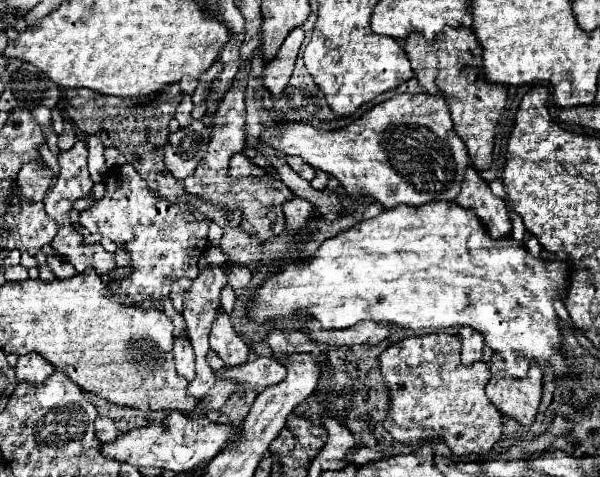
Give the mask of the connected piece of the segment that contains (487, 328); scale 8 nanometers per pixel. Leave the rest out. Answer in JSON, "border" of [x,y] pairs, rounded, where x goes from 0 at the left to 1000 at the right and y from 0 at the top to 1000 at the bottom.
{"border":[[[720,423],[720,428],[707,428],[707,432],[680,432],[680,428],[663,428],[657,436],[640,440],[633,453],[617,457],[610,465],[593,470],[590,478],[580,478],[573,486],[563,486],[557,499],[547,499],[513,545],[507,549],[480,549],[480,558],[463,570],[453,574],[450,583],[443,583],[427,616],[420,621],[420,633],[413,637],[413,662],[427,675],[427,679],[450,679],[463,667],[497,667],[500,658],[520,662],[530,675],[537,675],[540,692],[570,692],[570,688],[583,688],[603,671],[620,671],[620,675],[650,675],[660,683],[670,683],[677,692],[687,692],[687,700],[710,700],[710,696],[733,696],[740,688],[750,683],[783,683],[790,692],[797,692],[807,704],[810,725],[817,725],[827,742],[833,742],[840,751],[843,763],[843,780],[853,784],[857,792],[873,792],[883,763],[897,759],[897,763],[917,763],[920,776],[937,788],[947,771],[943,751],[933,742],[933,717],[937,717],[937,700],[930,692],[930,667],[923,654],[923,625],[933,621],[940,625],[943,612],[943,595],[947,595],[947,579],[953,566],[947,566],[947,549],[907,549],[900,541],[890,541],[873,516],[867,516],[860,503],[853,499],[840,499],[840,503],[820,503],[813,495],[813,486],[807,482],[807,474],[800,470],[800,461],[793,457],[790,440],[770,436],[760,423]]]}

